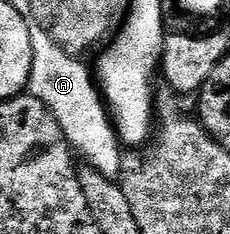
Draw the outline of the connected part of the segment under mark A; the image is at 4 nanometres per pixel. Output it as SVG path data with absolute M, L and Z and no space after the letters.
M32 26L31 40L33 69L29 84L30 94L41 100L51 110L53 117L57 117L57 125L61 125L68 143L80 156L83 154L91 162L88 164L94 170L107 179L118 180L125 170L122 155L124 152L92 72L90 75L73 56L66 55L63 52L66 50L51 40L44 27Z

